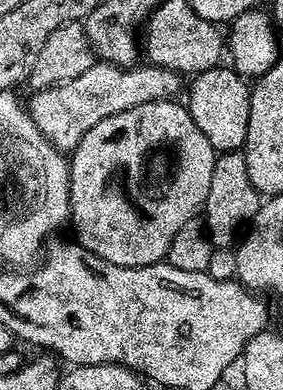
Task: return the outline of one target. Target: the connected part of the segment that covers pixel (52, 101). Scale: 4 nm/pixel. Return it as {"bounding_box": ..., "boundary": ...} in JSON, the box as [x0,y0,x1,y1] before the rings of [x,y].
{"bounding_box":[28,61,183,153],"boundary":[[[95,61],[87,71],[80,73],[80,77],[76,77],[71,83],[61,83],[43,91],[34,91],[31,99],[28,99],[32,121],[36,121],[40,133],[44,133],[44,137],[52,146],[57,147],[63,153],[70,153],[80,141],[80,137],[84,137],[84,133],[88,133],[88,129],[92,129],[92,125],[100,125],[100,121],[104,117],[124,113],[124,109],[136,109],[136,105],[144,105],[148,101],[174,99],[181,87],[183,90],[183,80],[174,71],[153,65],[142,66],[138,65],[131,69],[118,67],[114,63]]]}

